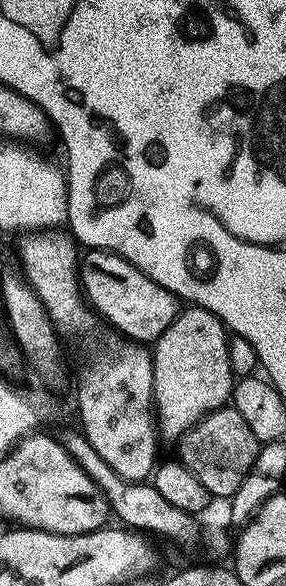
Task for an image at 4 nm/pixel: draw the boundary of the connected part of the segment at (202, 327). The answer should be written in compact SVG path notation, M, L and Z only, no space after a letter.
M187 305L180 310L179 316L173 321L173 325L169 325L169 329L165 329L165 333L161 333L161 337L155 340L153 344L153 358L151 360L151 364L153 365L153 414L157 420L158 434L162 436L164 440L178 440L180 436L183 436L186 431L190 431L195 423L199 423L211 411L228 406L231 398L231 388L234 387L237 382L237 376L231 372L231 366L229 365L229 351L227 349L228 338L229 332L227 328L223 326L222 321L217 318L216 315L209 313L205 309L201 309L200 307Z

